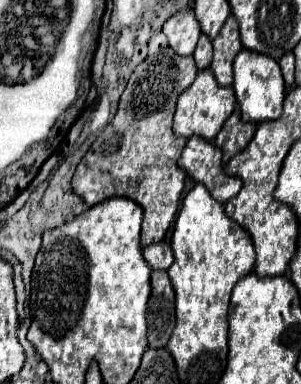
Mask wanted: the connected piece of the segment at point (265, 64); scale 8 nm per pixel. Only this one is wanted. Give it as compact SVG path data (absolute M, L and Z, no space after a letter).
M243 48L233 60L233 90L235 90L235 98L239 104L243 122L261 124L261 122L279 118L283 98L285 98L285 86L283 86L279 64L273 58L267 58L263 54L255 54Z

